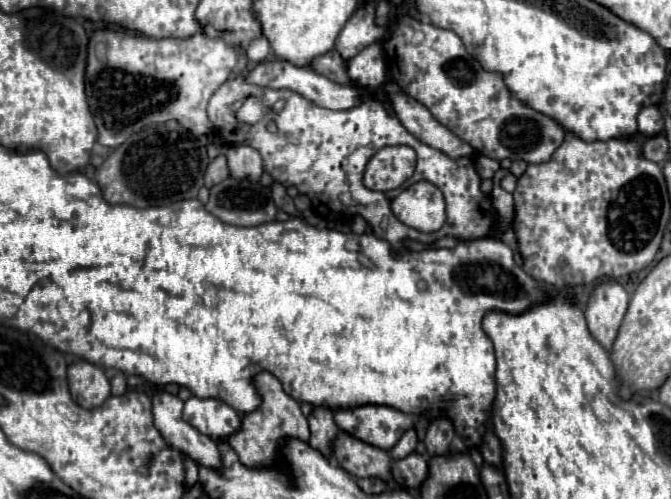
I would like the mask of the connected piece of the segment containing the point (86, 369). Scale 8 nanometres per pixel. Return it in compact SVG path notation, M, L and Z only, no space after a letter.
M84 359L68 367L68 385L72 399L84 409L96 409L110 397L110 381L106 371Z

